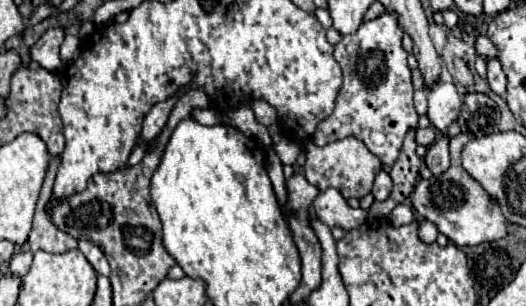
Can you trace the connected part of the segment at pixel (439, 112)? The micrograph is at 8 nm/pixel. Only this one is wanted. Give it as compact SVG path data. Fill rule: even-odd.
M443 68L438 86L428 92L428 118L440 132L446 132L446 128L458 118L460 106L462 98L456 92L453 77Z

